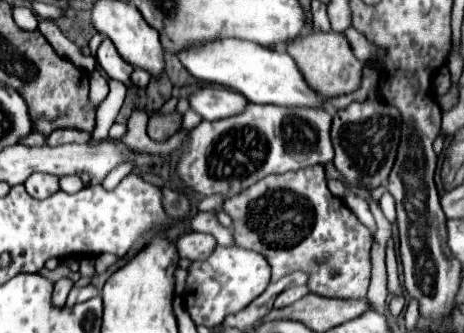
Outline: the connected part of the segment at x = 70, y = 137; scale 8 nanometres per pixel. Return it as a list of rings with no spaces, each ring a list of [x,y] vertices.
[[[64,128],[64,130],[54,130],[50,136],[46,136],[46,144],[48,146],[60,146],[60,144],[86,144],[90,140],[88,132],[82,130],[74,130],[74,128]]]

